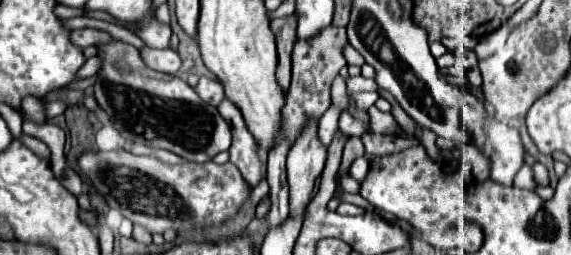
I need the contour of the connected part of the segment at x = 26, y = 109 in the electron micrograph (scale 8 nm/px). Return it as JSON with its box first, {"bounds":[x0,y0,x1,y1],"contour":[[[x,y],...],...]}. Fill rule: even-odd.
{"bounds":[21,97,45,123],"contour":[[[33,97],[23,99],[23,107],[21,107],[21,109],[23,109],[25,119],[31,119],[31,121],[35,121],[35,123],[43,123],[43,121],[45,121],[43,105],[41,105],[39,99],[33,99]]]}

